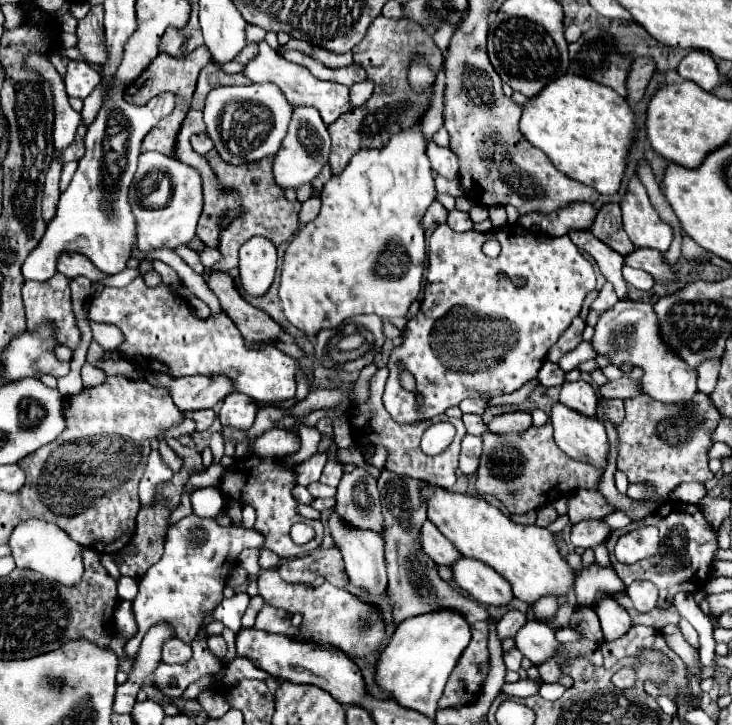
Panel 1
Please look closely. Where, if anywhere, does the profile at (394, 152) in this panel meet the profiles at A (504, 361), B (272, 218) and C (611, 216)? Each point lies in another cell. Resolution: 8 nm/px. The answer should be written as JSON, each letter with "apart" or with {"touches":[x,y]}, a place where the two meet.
{"A":{"touches":[425,268]},"B":{"touches":[295,235]},"C":"apart"}

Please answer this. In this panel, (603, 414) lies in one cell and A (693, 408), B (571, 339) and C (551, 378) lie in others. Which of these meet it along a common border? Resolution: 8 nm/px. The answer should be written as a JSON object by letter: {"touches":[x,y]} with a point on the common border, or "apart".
{"A":{"touches":[625,413]},"B":"apart","C":"apart"}

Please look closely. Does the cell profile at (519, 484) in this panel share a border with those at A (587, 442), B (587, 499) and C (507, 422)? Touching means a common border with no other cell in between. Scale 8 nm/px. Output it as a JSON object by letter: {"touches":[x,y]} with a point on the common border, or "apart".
{"A":{"touches":[568,454]},"B":{"touches":[579,489]},"C":{"touches":[507,433]}}

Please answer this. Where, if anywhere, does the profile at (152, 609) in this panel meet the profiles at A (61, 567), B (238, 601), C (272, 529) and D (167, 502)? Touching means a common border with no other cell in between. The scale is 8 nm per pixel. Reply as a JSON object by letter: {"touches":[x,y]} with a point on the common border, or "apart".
{"A":"apart","B":{"touches":[215,607]},"C":{"touches":[262,533]},"D":{"touches":[161,555]}}

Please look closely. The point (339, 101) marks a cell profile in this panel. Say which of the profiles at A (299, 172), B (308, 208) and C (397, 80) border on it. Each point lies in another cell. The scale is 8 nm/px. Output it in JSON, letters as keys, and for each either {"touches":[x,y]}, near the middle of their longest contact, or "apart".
{"A":{"touches":[316,109]},"B":"apart","C":{"touches":[338,116]}}

